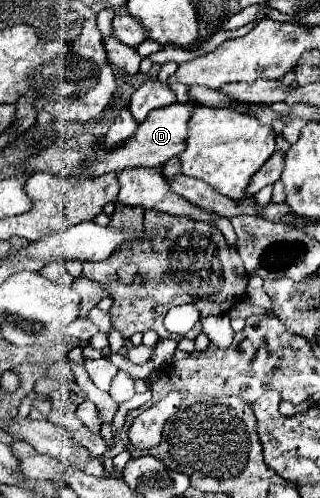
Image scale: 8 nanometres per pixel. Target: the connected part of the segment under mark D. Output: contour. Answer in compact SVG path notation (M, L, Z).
M171 103L169 107L151 111L147 115L147 121L143 121L143 125L139 125L137 133L129 141L125 141L115 151L109 151L109 153L99 151L97 159L93 159L91 175L103 175L103 173L127 169L127 167L155 167L155 165L159 167L167 159L183 153L187 147L187 123L189 123L195 107L197 107L195 103Z

